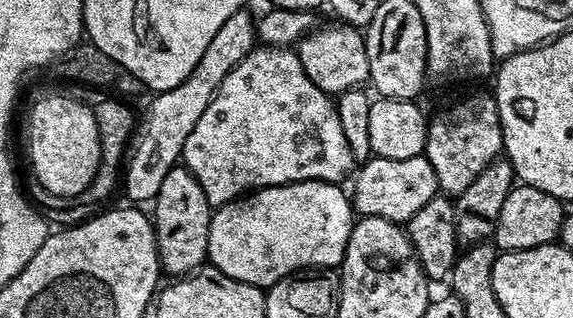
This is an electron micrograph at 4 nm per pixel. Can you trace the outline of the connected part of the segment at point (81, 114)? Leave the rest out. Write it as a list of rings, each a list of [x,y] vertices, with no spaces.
[[[50,95],[42,99],[30,111],[30,167],[34,170],[33,178],[48,193],[59,200],[77,200],[96,177],[102,160],[100,153],[100,133],[96,117],[89,106],[85,107],[78,99],[69,99],[66,95]]]

